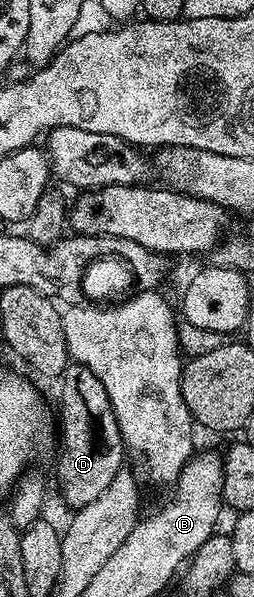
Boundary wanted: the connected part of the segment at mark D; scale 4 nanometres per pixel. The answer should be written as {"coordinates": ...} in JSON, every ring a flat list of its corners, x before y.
{"coordinates":[[73,362,67,364,60,383,62,449,58,452,58,488,62,491,63,502,70,510,80,510,96,502,96,498,100,498,100,494,112,486,112,478,123,471,124,445,120,426,116,426,112,402,108,402,108,390,104,390,104,382,100,382,100,378,96,378,88,366]]}

